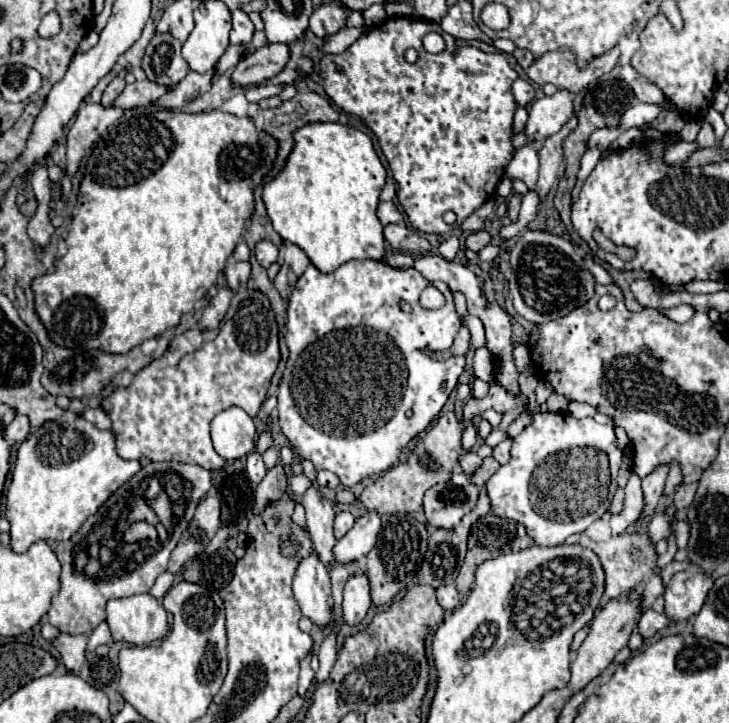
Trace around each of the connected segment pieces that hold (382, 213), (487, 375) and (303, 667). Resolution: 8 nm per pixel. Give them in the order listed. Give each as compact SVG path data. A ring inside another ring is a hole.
M380 202L378 210L376 210L378 220L386 226L386 224L400 224L402 222L402 214L398 212L394 202Z
M478 348L478 350L476 350L472 368L474 368L476 378L480 378L480 380L484 380L484 382L494 380L494 376L496 376L496 364L494 364L494 356L490 354L488 348Z
M312 650L310 654L300 662L300 682L298 682L298 694L304 696L306 690L310 688L312 680L314 680L314 670L310 668L310 658L312 658Z

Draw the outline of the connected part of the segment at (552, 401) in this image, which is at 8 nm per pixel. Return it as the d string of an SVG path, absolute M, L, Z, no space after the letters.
M552 392L552 394L550 394L550 398L546 400L546 404L548 404L548 410L554 410L554 412L566 412L568 400L566 400L562 394Z

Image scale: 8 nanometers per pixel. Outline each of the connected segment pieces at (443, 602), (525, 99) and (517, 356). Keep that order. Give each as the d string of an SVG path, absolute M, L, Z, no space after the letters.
M440 586L436 590L436 598L444 610L454 610L458 606L458 600L460 600L456 586Z
M518 78L512 84L512 92L518 106L526 106L535 99L535 90L528 82Z
M518 342L516 346L514 346L514 364L516 364L516 368L518 368L518 372L524 372L528 366L532 366L532 360L530 360L530 350L528 350L528 346L524 344L524 342Z

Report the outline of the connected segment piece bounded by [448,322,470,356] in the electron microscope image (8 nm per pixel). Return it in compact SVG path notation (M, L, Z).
M462 322L462 328L460 328L460 332L456 334L452 348L448 350L448 356L464 356L464 354L468 352L468 346L470 346L470 334L468 334L466 322Z

